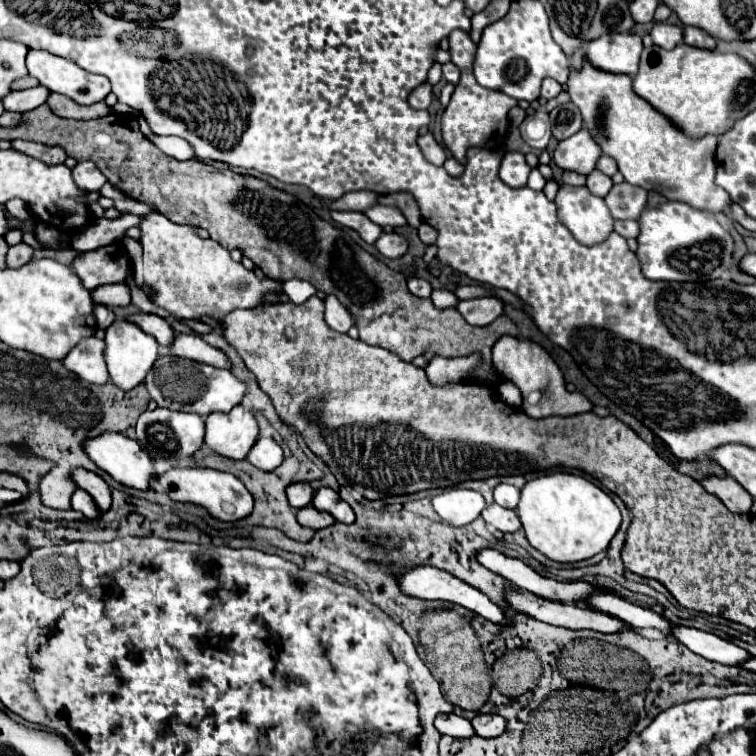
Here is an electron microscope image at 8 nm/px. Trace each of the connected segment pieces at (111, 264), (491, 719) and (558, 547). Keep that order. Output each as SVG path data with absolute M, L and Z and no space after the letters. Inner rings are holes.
M108 246L78 252L78 256L72 260L70 266L80 276L80 280L88 290L94 290L96 286L102 284L126 282L128 274L132 272L130 258L126 254L118 254L118 258L114 258Z
M476 714L472 718L472 726L478 736L482 738L496 738L506 730L506 718L500 714Z
M552 472L528 480L520 490L518 518L530 546L556 562L580 562L602 552L620 528L620 510L612 498L584 476Z

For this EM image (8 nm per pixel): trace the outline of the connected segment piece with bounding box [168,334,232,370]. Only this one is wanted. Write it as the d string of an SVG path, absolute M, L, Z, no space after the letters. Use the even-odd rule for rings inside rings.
M178 334L178 338L168 350L174 356L184 356L188 360L210 364L214 368L232 368L230 358L220 348L214 348L208 342L204 342L198 334Z

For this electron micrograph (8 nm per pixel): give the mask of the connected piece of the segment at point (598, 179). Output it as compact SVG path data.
M600 170L590 172L588 182L586 182L588 190L590 190L592 194L596 194L596 196L602 196L602 198L610 192L612 184L614 184L614 182L612 182L612 178L610 178L610 176L606 176L606 174L604 174L604 172L600 172Z

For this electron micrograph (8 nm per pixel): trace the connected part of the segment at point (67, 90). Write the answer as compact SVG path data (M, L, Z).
M30 50L26 66L30 76L38 78L42 86L64 94L78 104L94 104L110 94L110 80L106 80L106 76L90 74L78 64L50 52Z

